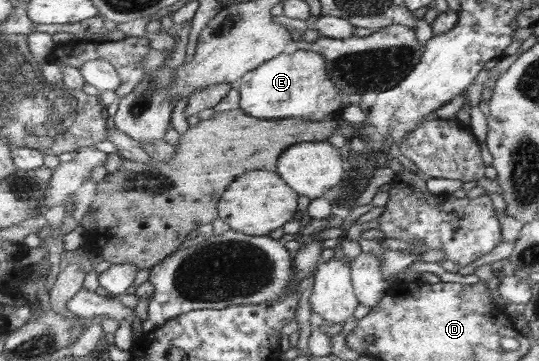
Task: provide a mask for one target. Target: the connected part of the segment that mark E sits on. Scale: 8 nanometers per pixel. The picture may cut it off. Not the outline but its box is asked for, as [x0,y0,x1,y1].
[237,50,345,122]

